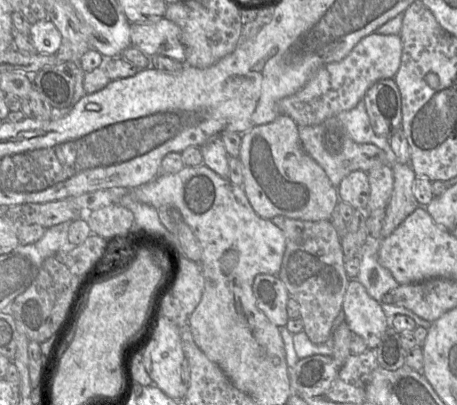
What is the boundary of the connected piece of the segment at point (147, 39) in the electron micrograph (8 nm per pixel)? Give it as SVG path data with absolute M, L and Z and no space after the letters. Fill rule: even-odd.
M165 17L157 21L131 23L130 38L131 45L149 57L163 55L181 63L186 61L181 29Z

